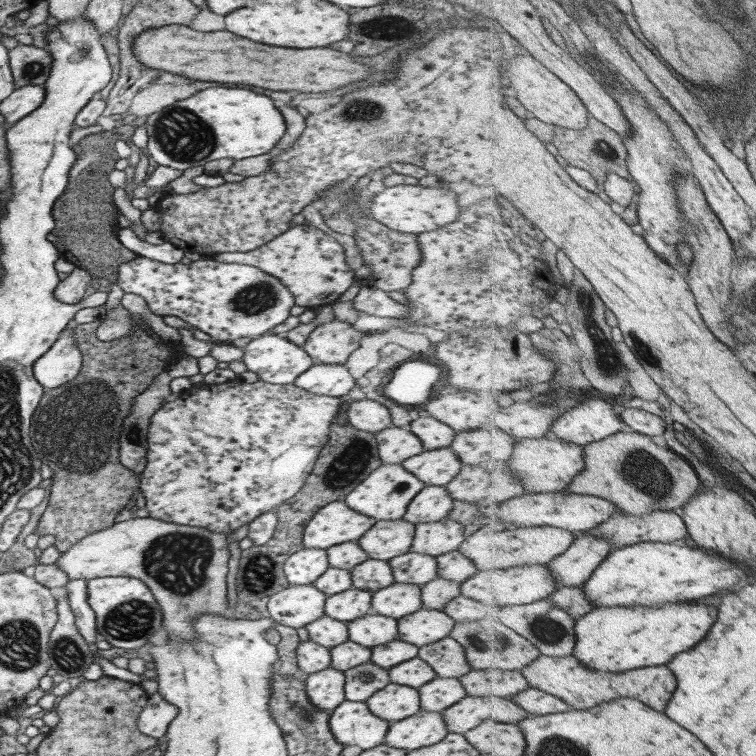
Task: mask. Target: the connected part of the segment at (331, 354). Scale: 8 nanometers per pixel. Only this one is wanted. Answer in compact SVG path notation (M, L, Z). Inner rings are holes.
M337 318L315 325L309 333L302 350L316 364L344 364L359 348L363 333L353 329L349 322Z

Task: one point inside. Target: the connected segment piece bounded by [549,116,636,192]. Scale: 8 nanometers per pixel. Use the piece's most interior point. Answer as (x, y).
(598, 149)

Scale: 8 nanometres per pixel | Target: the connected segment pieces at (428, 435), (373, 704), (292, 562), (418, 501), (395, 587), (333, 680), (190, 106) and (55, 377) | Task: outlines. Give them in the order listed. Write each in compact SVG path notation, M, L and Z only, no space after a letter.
M427 412L423 418L413 420L406 429L419 437L423 451L449 446L455 433L451 427L427 415Z
M391 682L367 698L365 704L372 715L389 723L411 716L420 709L416 688Z
M303 547L283 561L283 573L288 585L312 584L327 567L325 549L321 548Z
M424 486L407 504L401 519L407 522L428 523L448 516L453 499L444 486Z
M393 582L371 593L371 612L399 620L421 607L419 596L419 585Z
M327 667L302 677L307 699L330 714L344 697L344 672Z
M205 88L187 100L173 102L149 114L144 127L145 150L153 162L183 171L219 158L241 160L272 153L283 137L285 121L267 96L241 88Z
M69 325L59 333L47 352L34 360L32 376L44 391L52 390L75 379L81 366L82 355Z

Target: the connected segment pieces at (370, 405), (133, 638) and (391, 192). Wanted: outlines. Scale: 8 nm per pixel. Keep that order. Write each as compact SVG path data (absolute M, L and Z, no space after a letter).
M366 399L352 401L347 406L347 421L355 429L371 433L391 424L389 410L379 402Z
M106 576L87 580L87 604L94 612L96 640L105 640L111 647L135 650L145 645L147 638L162 626L162 612L143 581L128 576Z
M403 185L385 187L381 192L373 194L369 199L371 220L377 221L387 228L412 235L431 232L453 222L459 214L459 206L455 202L457 194L446 185L439 187L423 187L420 185Z

